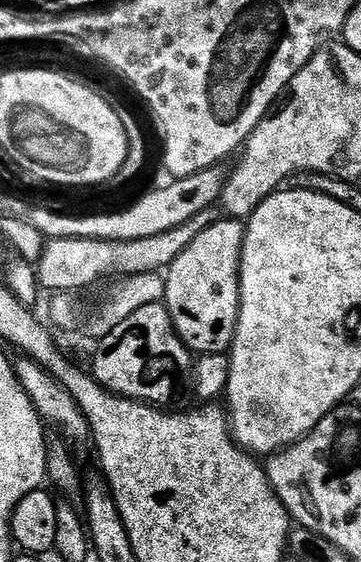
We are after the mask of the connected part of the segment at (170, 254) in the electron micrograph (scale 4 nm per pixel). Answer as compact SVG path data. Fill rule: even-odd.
M213 206L200 211L189 222L179 228L167 231L166 234L152 235L150 238L134 239L132 241L110 242L94 239L56 239L47 241L44 251L36 263L37 279L41 289L51 293L72 294L74 290L86 288L104 276L120 275L120 278L140 274L151 274L163 271L172 264L178 256L198 238L202 231L218 223L224 218L221 207Z

